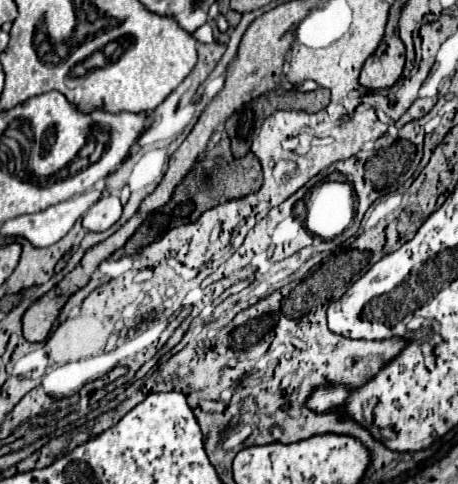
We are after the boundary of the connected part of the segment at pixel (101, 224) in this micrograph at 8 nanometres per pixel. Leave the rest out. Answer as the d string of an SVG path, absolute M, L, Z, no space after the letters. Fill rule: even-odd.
M103 196L83 216L83 228L87 232L103 232L121 218L121 202L117 196Z

